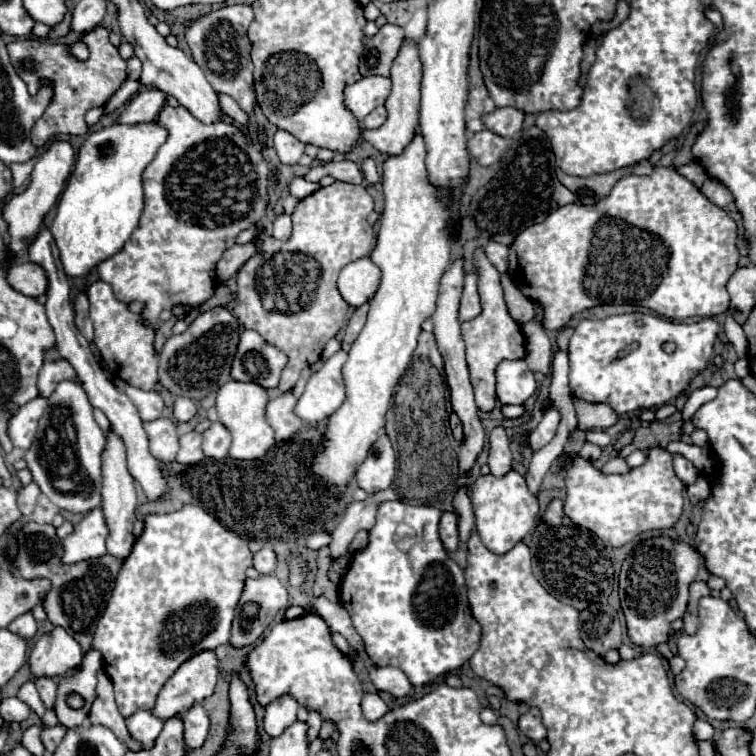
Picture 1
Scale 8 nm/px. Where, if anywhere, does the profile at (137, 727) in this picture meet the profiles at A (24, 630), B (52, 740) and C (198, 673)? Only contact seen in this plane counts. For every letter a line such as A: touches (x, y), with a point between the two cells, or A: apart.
A: apart
B: apart
C: touches (157, 716)

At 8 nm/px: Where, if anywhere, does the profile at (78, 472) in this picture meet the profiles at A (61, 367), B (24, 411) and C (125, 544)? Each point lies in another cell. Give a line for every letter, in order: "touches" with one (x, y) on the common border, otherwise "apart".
A: touches (59, 382)
B: touches (37, 426)
C: touches (101, 468)

